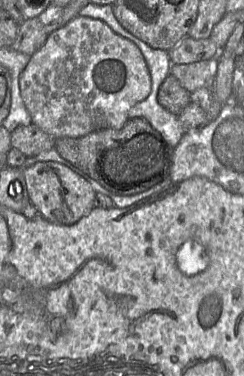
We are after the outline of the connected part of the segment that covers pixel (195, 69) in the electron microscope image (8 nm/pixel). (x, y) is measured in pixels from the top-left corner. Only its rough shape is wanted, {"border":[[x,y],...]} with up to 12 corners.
{"border":[[217,58],[190,64],[171,62],[170,74],[191,94],[213,90]]}

